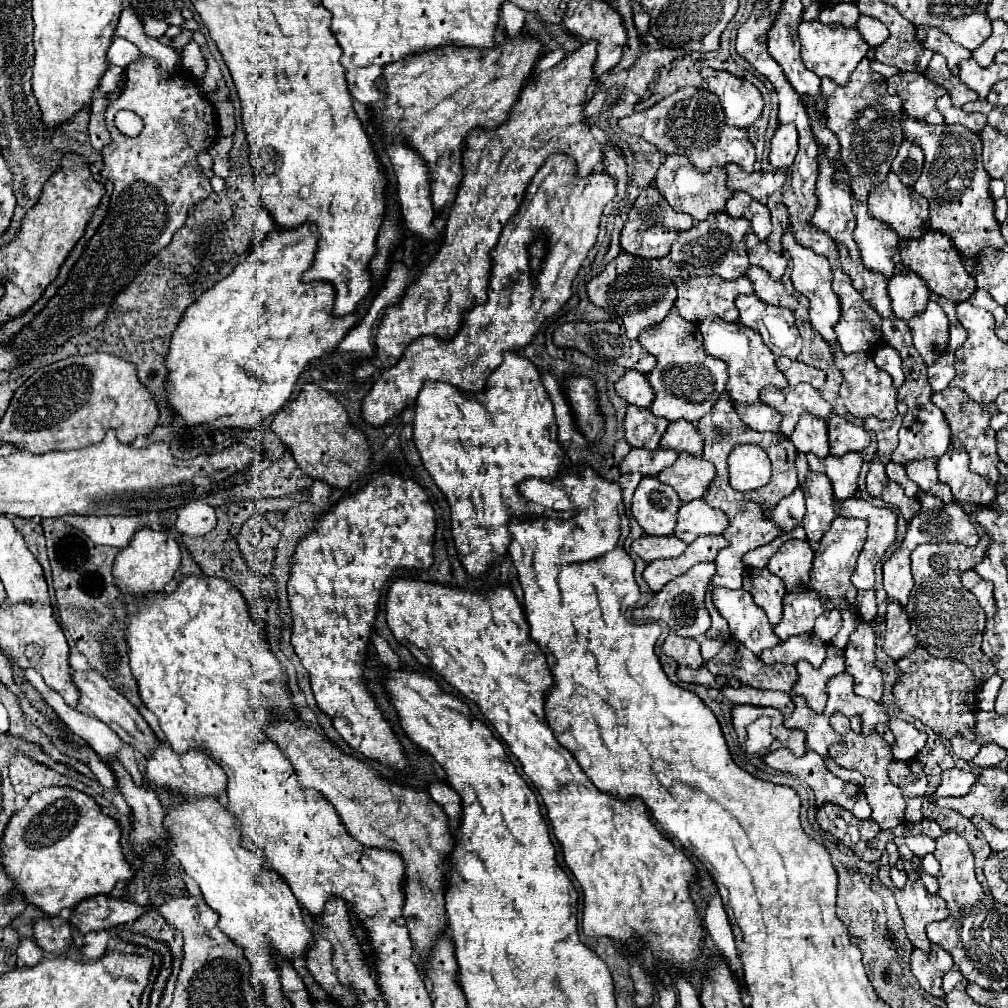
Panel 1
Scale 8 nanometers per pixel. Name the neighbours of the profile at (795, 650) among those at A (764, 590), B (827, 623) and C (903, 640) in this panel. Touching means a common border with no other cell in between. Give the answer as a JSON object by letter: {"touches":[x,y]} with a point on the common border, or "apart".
{"A":"apart","B":{"touches":[819,638]},"C":"apart"}

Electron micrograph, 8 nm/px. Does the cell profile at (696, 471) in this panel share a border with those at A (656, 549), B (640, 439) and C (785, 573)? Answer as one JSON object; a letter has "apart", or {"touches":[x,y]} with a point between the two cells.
{"A":"apart","B":"apart","C":"apart"}

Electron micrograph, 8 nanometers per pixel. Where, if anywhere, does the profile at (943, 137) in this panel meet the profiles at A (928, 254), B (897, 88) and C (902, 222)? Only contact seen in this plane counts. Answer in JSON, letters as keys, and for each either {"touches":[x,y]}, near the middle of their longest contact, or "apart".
{"A":{"touches":[949,239]},"B":{"touches":[921,120]},"C":{"touches":[928,205]}}

